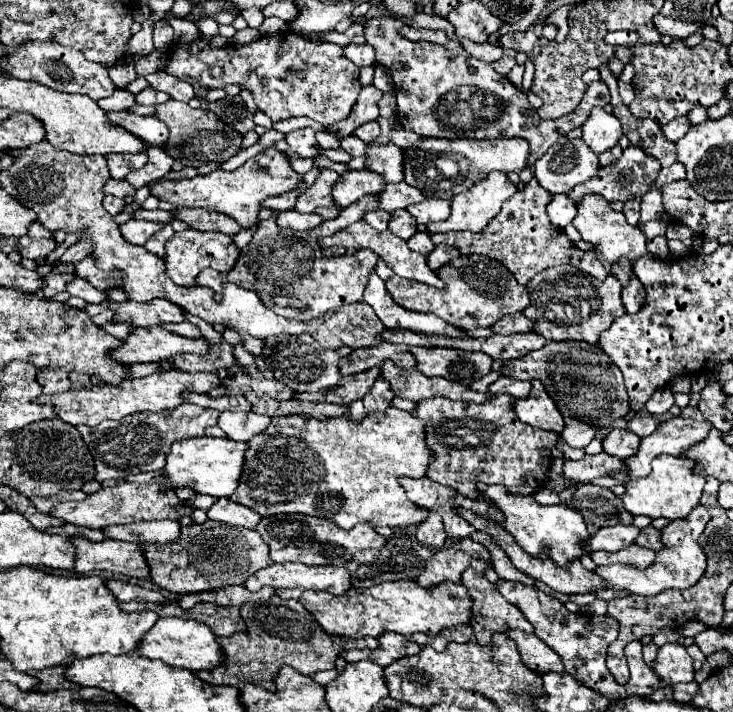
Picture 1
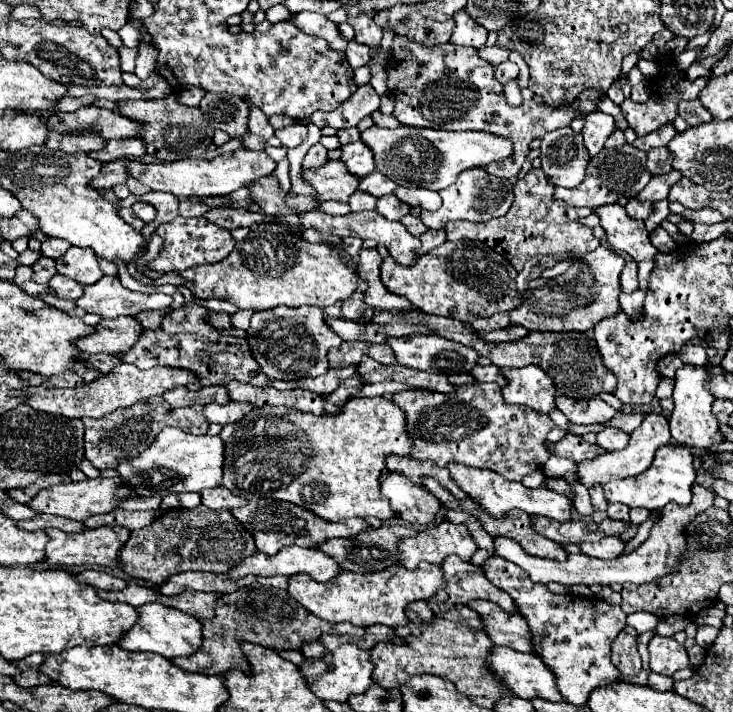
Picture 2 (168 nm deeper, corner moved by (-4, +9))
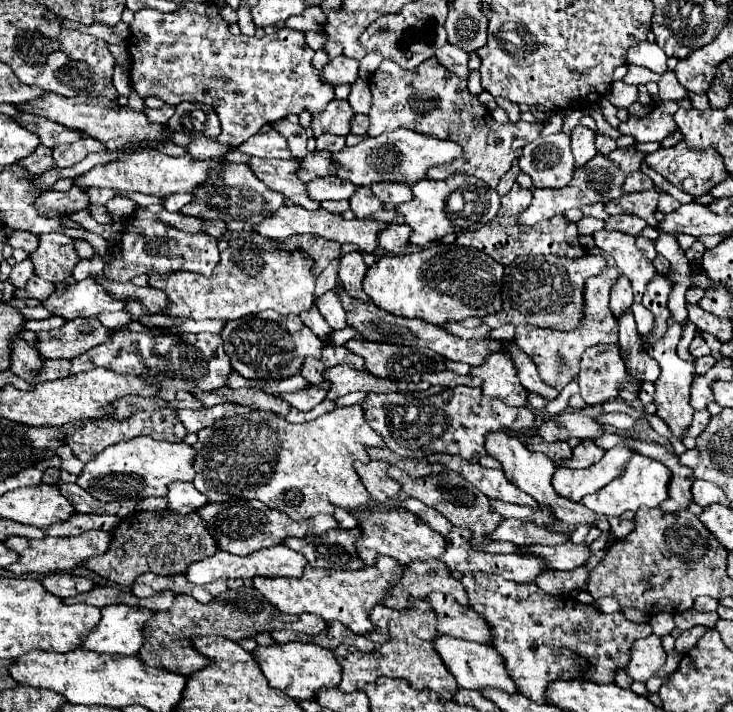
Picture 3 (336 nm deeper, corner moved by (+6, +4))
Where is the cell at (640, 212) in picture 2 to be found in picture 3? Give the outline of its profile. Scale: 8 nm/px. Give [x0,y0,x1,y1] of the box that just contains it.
[606,215,648,237]

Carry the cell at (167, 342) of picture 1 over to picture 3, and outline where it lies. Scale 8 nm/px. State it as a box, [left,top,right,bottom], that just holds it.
[36,317,110,359]

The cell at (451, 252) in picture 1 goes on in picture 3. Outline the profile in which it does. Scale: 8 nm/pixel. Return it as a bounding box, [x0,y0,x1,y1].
[378,224,412,255]

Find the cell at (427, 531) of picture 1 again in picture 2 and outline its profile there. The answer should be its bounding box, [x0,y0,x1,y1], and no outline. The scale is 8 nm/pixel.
[382,472,440,530]

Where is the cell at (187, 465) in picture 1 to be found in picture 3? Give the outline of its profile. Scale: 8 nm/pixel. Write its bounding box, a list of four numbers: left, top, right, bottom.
[78,437,194,515]

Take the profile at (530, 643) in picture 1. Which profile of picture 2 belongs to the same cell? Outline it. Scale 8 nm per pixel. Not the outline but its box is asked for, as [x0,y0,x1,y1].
[468,600,536,654]

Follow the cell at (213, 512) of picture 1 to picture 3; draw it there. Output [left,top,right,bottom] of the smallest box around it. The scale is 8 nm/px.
[168,483,208,513]

